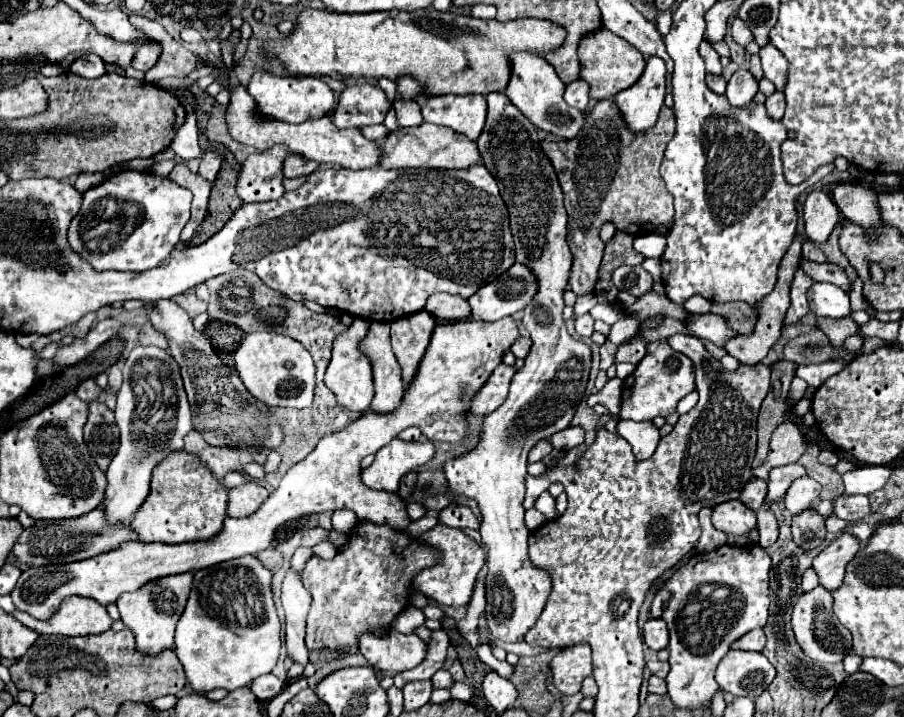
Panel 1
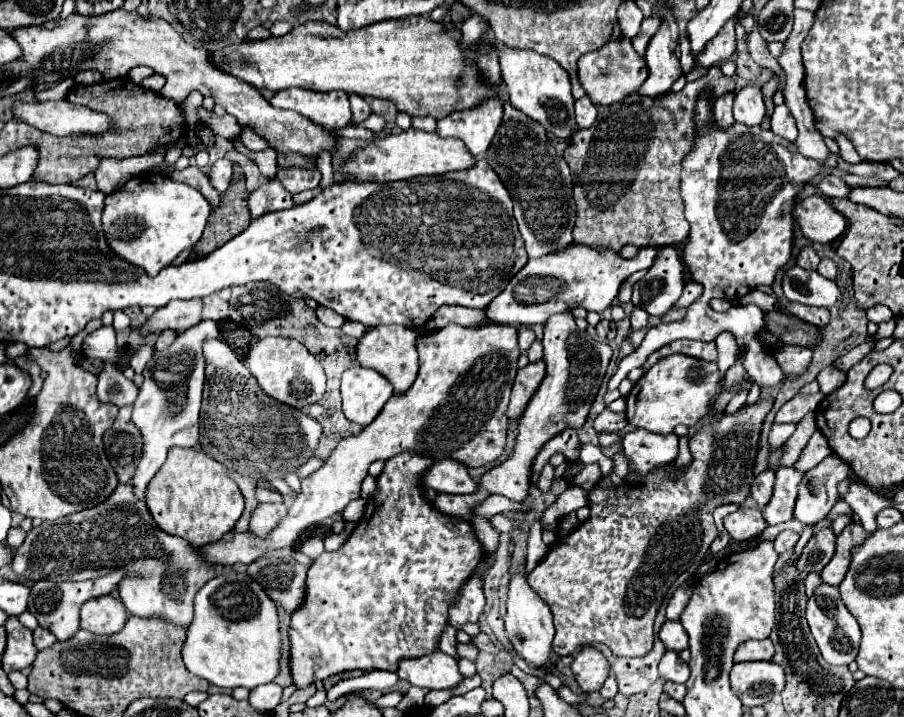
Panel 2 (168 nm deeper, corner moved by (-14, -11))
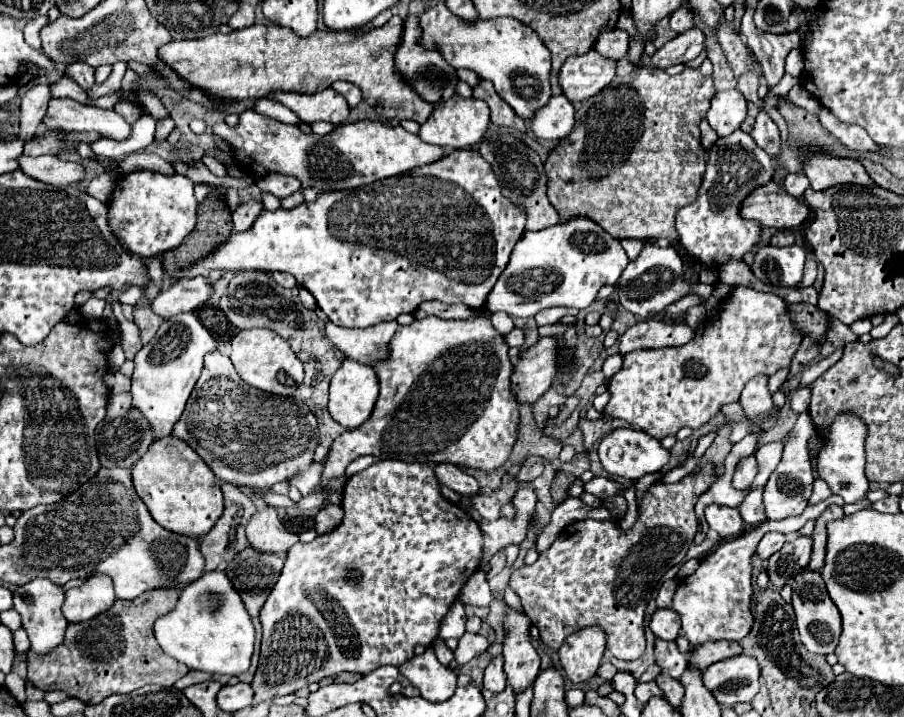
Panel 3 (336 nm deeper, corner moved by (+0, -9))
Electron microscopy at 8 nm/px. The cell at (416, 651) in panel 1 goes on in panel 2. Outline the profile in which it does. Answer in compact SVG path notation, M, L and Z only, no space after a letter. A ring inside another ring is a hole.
M439 649L417 659L401 659L397 675L399 679L425 689L451 689L461 681L457 659Z

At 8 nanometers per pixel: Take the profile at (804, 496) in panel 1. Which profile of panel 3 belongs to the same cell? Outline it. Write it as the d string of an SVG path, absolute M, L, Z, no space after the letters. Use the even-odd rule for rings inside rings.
M805 411L799 415L795 427L783 439L783 443L785 443L783 459L781 459L779 467L773 471L773 475L769 477L769 481L765 483L763 505L765 505L767 519L785 519L785 517L801 515L803 509L807 507L807 501L809 501L811 489L813 489L813 469L811 469L811 461L809 461L809 453L807 453L807 439L813 435L815 435L815 427L809 417L809 411Z

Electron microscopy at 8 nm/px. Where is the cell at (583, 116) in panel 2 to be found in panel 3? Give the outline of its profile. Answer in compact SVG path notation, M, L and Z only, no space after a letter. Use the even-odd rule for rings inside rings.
M565 95L551 97L549 103L537 109L535 117L529 119L531 131L541 141L561 141L573 131L573 115L575 109Z

